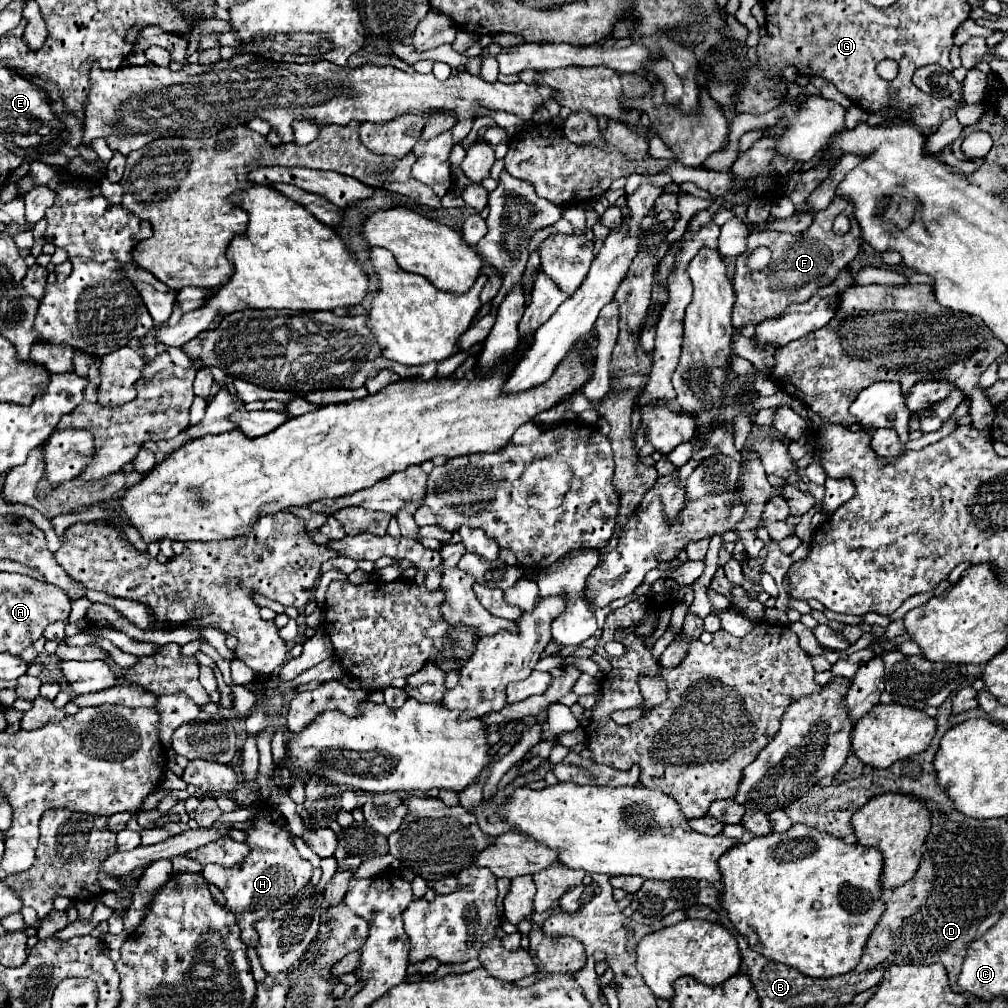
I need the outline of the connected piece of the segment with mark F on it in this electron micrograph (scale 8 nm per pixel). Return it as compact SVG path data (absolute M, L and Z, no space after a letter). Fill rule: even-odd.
M835 197L827 209L815 213L815 219L807 231L799 235L779 231L753 231L747 237L747 243L749 243L747 253L737 257L735 273L737 301L733 307L733 325L741 335L755 337L755 327L759 323L763 323L765 319L773 319L775 315L781 315L781 311L791 303L807 301L811 293L831 283L835 275L855 259L863 239L859 223L853 217L853 205L843 197ZM841 211L851 215L851 231L843 237L833 233L833 219ZM761 245L771 249L771 261L761 271L751 271L747 267L747 257Z

